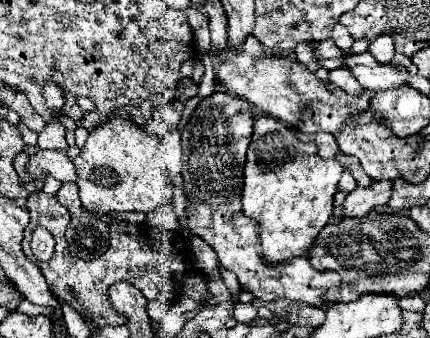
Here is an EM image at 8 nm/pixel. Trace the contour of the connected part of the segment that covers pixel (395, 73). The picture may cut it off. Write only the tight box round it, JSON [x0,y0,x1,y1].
[346,52,410,92]

